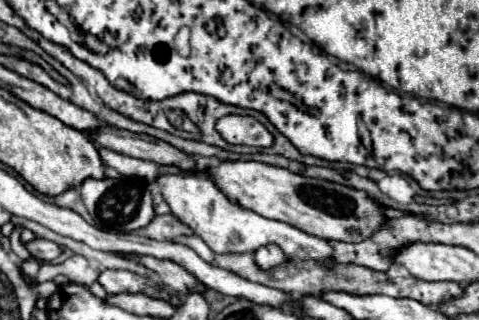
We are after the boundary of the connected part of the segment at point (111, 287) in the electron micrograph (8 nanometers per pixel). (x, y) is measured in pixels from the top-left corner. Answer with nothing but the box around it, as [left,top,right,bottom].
[97,270,149,294]

